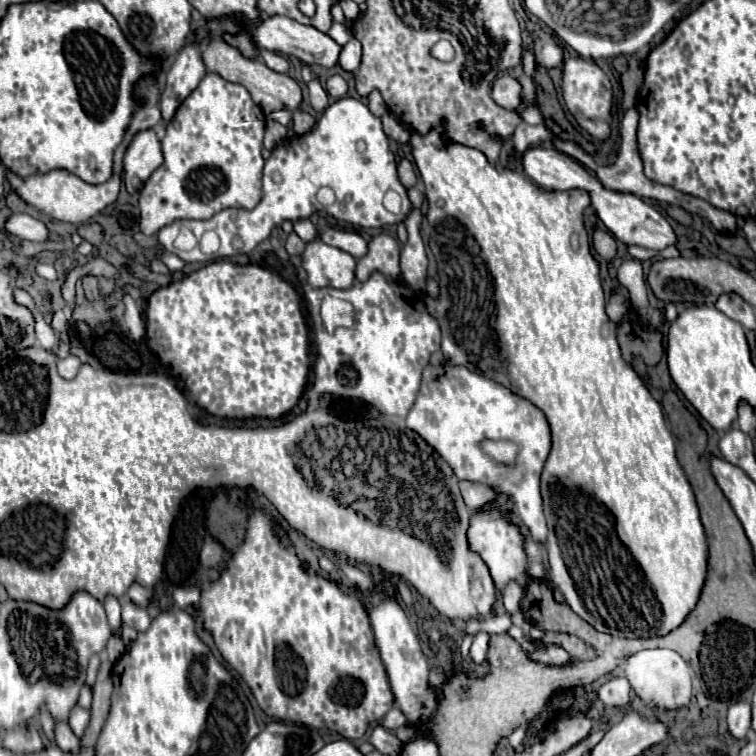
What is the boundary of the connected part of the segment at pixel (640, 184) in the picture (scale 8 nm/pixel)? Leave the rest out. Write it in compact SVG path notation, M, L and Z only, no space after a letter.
M631 107L625 113L623 121L621 121L621 151L619 151L617 161L609 166L599 166L596 168L595 175L603 186L621 193L631 193L631 195L637 195L637 197L645 197L645 199L655 199L655 201L665 201L665 203L679 205L679 207L687 209L689 213L697 213L697 215L709 219L715 229L723 231L723 233L733 233L737 229L737 217L733 213L717 209L717 207L713 207L711 203L707 203L703 199L697 199L697 197L687 195L687 193L681 193L681 191L677 191L673 187L661 185L661 183L651 181L651 179L645 177L645 173L643 173L643 161L641 161L641 155L637 151L637 121L639 121L639 113L637 113L635 107Z

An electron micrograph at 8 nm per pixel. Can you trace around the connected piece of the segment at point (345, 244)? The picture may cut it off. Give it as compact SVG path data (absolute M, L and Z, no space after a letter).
M327 229L321 233L321 239L327 245L339 247L347 253L351 253L355 259L361 259L367 253L367 239L361 237L359 233L349 233L349 231L339 231L339 229Z

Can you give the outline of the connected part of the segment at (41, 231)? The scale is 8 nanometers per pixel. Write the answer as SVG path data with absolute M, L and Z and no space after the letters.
M11 213L9 219L5 221L5 231L9 235L27 239L27 241L47 241L47 227L43 221L33 219L27 213Z

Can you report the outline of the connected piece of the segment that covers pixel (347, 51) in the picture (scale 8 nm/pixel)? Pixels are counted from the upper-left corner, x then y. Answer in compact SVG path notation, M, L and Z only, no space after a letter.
M351 39L343 51L341 51L341 59L339 59L339 65L345 69L345 71L355 71L361 63L361 43L359 39Z

